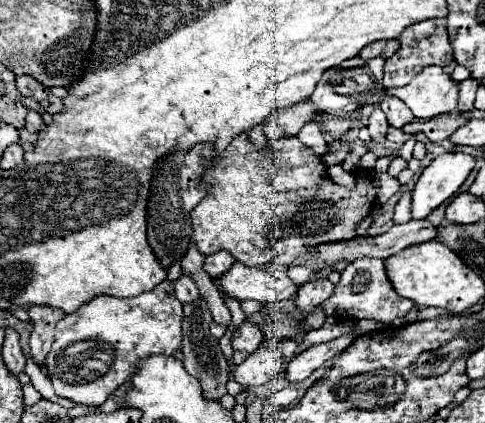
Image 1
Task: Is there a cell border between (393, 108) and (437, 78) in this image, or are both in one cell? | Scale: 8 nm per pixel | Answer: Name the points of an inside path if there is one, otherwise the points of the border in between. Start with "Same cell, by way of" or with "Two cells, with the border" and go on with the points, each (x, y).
Two cells, with the border (385, 95), (392, 95), (398, 97), (400, 100), (402, 100), (403, 103), (406, 103), (407, 107), (410, 108), (415, 118)

